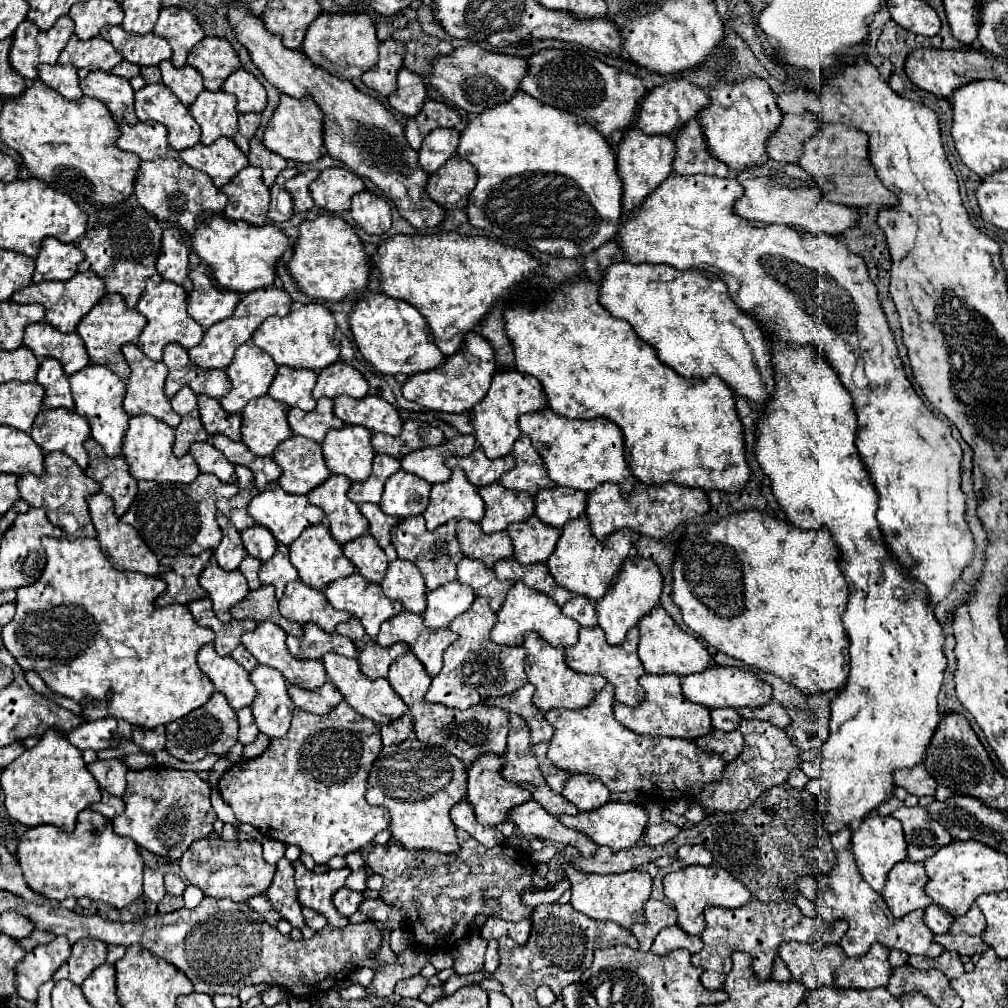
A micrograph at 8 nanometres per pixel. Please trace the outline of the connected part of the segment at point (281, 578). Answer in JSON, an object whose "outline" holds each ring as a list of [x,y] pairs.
{"outline":[[[278,544],[278,550],[276,554],[262,564],[262,570],[260,570],[260,582],[262,584],[272,584],[276,588],[276,598],[280,600],[282,594],[284,594],[284,588],[288,582],[294,582],[298,580],[298,570],[292,566],[290,562],[290,556],[288,556],[288,546],[284,544]]]}

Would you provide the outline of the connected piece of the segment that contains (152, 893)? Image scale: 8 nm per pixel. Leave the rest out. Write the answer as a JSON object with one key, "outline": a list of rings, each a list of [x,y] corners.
{"outline":[[[146,868],[144,870],[144,896],[152,902],[160,902],[162,896],[166,894],[164,890],[164,880],[162,880],[162,872],[160,870],[152,870]]]}

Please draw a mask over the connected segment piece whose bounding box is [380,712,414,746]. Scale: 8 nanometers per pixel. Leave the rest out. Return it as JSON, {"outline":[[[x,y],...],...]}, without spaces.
{"outline":[[[410,712],[404,714],[398,722],[392,722],[390,726],[380,728],[380,734],[382,734],[382,742],[384,742],[384,746],[390,746],[390,744],[402,744],[402,742],[408,740],[410,734],[414,732],[412,728],[414,728],[414,726],[412,726]]]}

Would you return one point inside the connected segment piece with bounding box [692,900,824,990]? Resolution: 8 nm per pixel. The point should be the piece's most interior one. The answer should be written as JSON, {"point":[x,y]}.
{"point":[758,929]}

